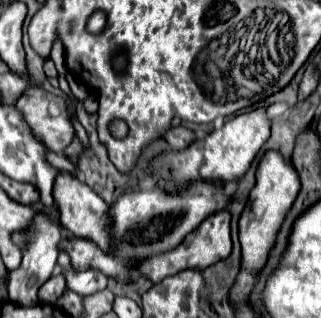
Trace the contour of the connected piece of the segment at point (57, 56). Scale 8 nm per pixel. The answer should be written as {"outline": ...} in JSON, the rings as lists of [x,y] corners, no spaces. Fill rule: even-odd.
{"outline":[[[55,40],[53,48],[51,48],[51,60],[55,62],[55,66],[57,66],[57,70],[59,70],[59,88],[61,88],[65,94],[71,96],[69,86],[67,86],[67,82],[65,82],[67,68],[65,68],[65,60],[63,60],[63,44],[61,44],[61,40]]]}

